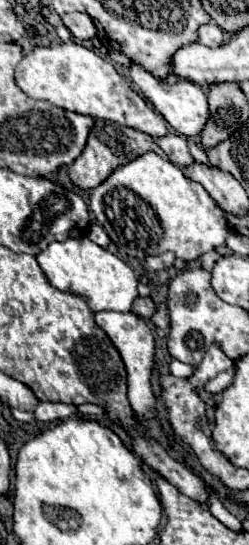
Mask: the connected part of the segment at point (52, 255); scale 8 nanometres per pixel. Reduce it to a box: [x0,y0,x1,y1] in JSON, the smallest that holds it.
[36,237,138,313]

